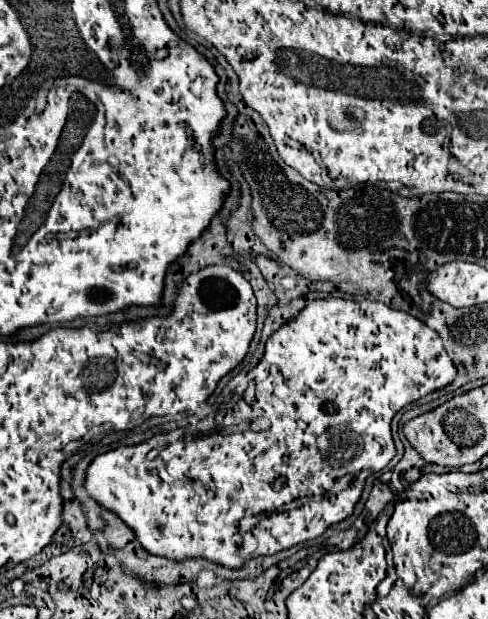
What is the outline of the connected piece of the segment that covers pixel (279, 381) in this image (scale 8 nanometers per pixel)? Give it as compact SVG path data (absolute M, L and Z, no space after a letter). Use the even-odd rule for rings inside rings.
M322 299L322 301L312 301L308 303L308 307L304 311L298 313L298 317L286 325L282 325L266 343L266 353L262 357L262 361L248 373L248 381L252 381L256 385L256 399L252 405L246 405L246 419L256 419L256 417L266 417L270 419L270 429L266 431L266 437L262 433L262 441L254 445L254 441L250 443L250 439L246 439L250 435L250 431L242 431L242 433L234 433L234 435L212 435L212 437L202 437L202 439L180 439L180 431L170 431L166 435L156 435L150 441L142 443L142 445L132 445L132 447L118 447L114 451L108 451L104 455L98 455L86 473L86 491L106 509L114 511L128 527L134 529L136 539L140 541L140 545L154 555L162 555L168 557L172 561L180 561L180 559L188 559L188 557L202 557L214 563L220 563L224 567L236 569L240 565L240 535L238 535L238 527L240 527L240 519L244 517L260 517L260 523L253 529L254 535L258 537L258 549L256 555L274 555L282 549L290 549L292 545L298 545L302 541L310 541L320 537L332 523L340 523L346 517L352 515L354 505L358 503L362 491L364 491L364 481L384 469L390 459L396 455L396 447L392 441L392 433L390 433L390 421L394 417L396 411L400 411L404 405L446 387L448 383L452 383L456 375L456 369L448 357L448 353L442 347L442 339L438 337L438 333L434 329L430 329L428 325L424 325L422 321L418 321L416 317L390 309L384 303L378 301L344 301L344 299ZM162 447L160 455L156 459L148 459L148 451Z

